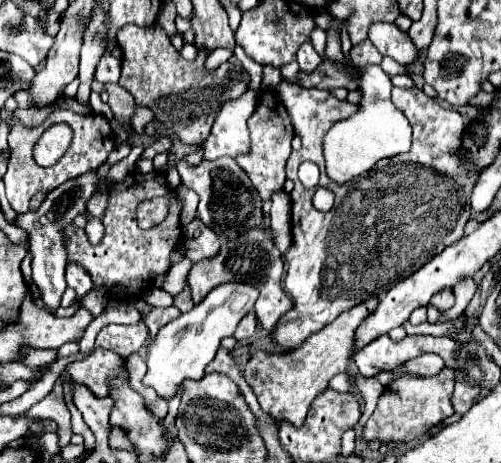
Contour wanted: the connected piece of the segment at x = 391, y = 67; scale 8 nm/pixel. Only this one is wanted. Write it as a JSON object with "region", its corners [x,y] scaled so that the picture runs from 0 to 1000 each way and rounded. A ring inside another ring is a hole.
{"region":[[[764,123],[760,145],[764,145],[764,153],[768,153],[776,166],[788,166],[788,162],[812,162],[812,145],[800,145],[800,140],[796,140],[792,132],[784,132],[780,123]]]}

